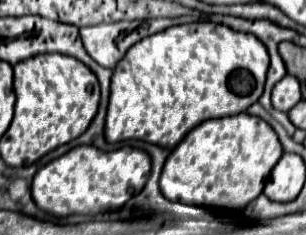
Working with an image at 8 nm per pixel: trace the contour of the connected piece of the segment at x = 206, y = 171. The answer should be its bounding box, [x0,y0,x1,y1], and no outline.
[160,112,284,212]

